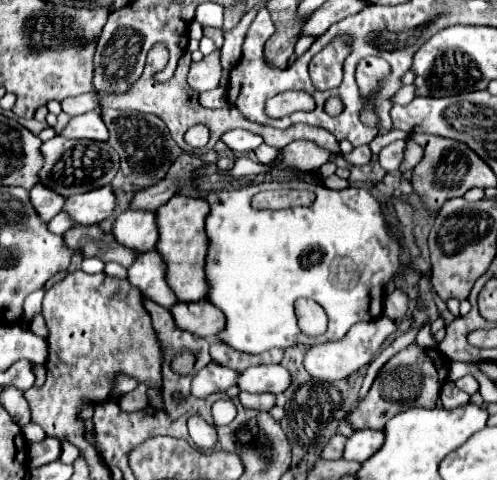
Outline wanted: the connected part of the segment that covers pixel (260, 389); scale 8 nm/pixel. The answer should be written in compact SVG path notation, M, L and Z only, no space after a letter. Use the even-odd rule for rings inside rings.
M258 365L240 373L238 387L248 393L284 393L292 379L282 365Z

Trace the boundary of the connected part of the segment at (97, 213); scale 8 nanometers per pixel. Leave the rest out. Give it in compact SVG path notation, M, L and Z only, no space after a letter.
M106 185L96 191L72 195L66 201L64 211L70 211L72 219L78 225L98 225L112 215L114 207L116 207L116 195L112 191L112 185Z

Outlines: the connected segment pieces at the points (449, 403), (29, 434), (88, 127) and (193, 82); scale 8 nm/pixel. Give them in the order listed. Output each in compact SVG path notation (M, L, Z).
M446 381L442 391L440 391L440 399L442 399L442 405L446 409L454 409L454 407L460 407L460 405L466 405L470 401L470 395L460 391L454 381Z
M28 423L28 425L24 425L22 427L22 433L24 433L24 437L28 439L28 441L40 441L40 439L44 439L44 431L42 431L42 427L40 425L36 425L36 423Z
M96 107L94 111L76 115L70 119L66 129L62 131L68 139L94 139L94 141L106 141L108 139L108 127L102 121L102 109Z
M214 51L206 55L202 61L190 65L190 75L188 83L196 91L210 91L220 87L222 79L222 65L220 65L220 51Z

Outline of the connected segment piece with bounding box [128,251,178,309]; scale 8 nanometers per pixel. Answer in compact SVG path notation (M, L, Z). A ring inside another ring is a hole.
M158 251L142 253L132 267L128 267L128 281L140 289L142 295L156 299L162 307L172 307L178 303L178 297L166 283L166 263Z

